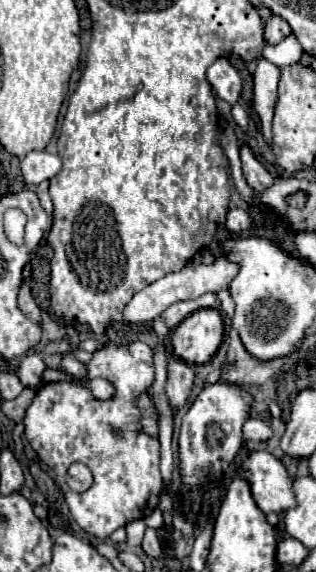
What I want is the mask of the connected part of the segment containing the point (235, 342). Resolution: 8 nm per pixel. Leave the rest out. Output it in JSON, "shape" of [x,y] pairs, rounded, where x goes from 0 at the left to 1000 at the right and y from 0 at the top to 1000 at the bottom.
{"shape":[[[728,577],[722,587],[728,587],[728,601],[722,601],[722,615],[715,615],[709,650],[696,654],[690,668],[747,671],[759,678],[791,675],[791,671],[835,671],[905,633],[905,626],[823,633],[778,615],[747,577]]]}

